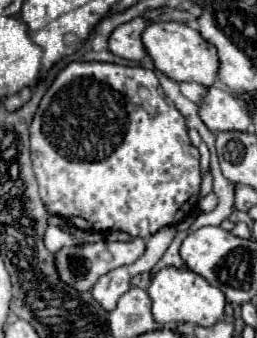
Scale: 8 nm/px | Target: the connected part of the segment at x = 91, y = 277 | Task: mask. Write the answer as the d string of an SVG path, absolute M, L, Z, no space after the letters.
M134 238L130 242L108 242L108 240L100 240L100 242L80 242L74 246L64 246L54 254L54 268L58 270L58 278L62 278L62 282L66 282L66 286L72 286L78 292L88 292L92 290L92 286L98 282L100 276L108 274L114 268L126 266L126 264L134 264L144 252L144 240L142 238Z

